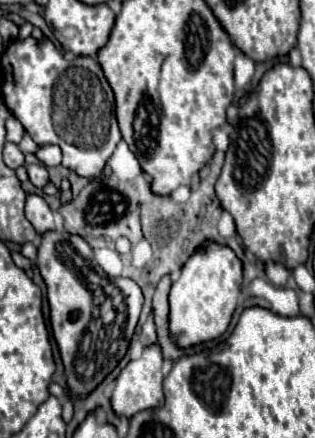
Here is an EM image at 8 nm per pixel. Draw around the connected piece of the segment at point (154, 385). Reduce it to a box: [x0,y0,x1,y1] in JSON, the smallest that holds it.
[112,344,162,418]

